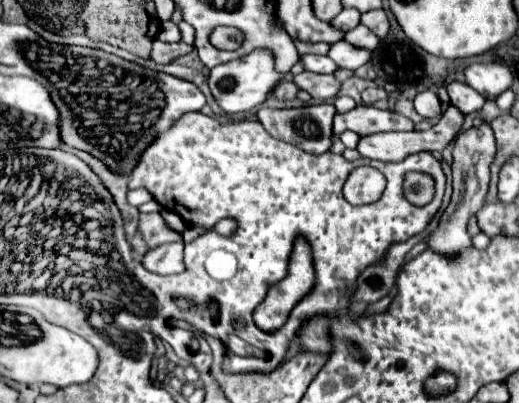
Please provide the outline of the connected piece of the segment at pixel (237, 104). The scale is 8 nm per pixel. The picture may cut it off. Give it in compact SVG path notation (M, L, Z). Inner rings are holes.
M256 50L240 60L232 60L228 64L220 64L216 68L210 70L210 76L208 76L208 84L210 84L210 92L216 100L216 104L228 112L228 114L234 114L234 112L244 112L244 110L250 110L258 104L262 104L272 88L276 86L276 82L280 80L282 76L274 72L274 60L270 56L270 52L266 50Z

